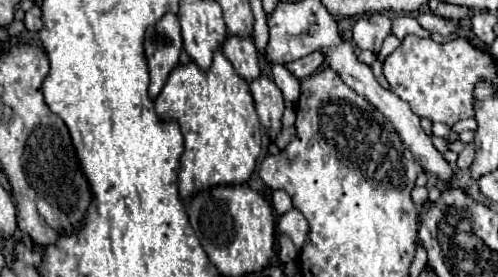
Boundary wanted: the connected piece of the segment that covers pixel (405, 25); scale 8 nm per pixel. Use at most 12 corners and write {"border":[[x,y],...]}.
{"border":[[413,16],[392,21],[391,34],[400,41],[413,34]]}

